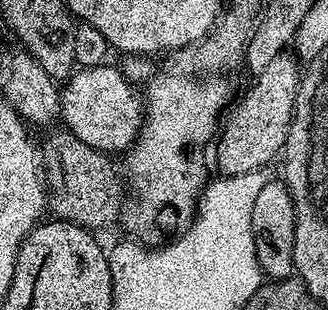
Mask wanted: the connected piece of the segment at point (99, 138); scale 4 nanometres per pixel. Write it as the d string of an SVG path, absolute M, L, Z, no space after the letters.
M106 62L90 68L78 67L64 81L60 93L61 120L79 142L87 142L87 146L106 154L121 154L133 146L143 119L143 100L117 66Z

